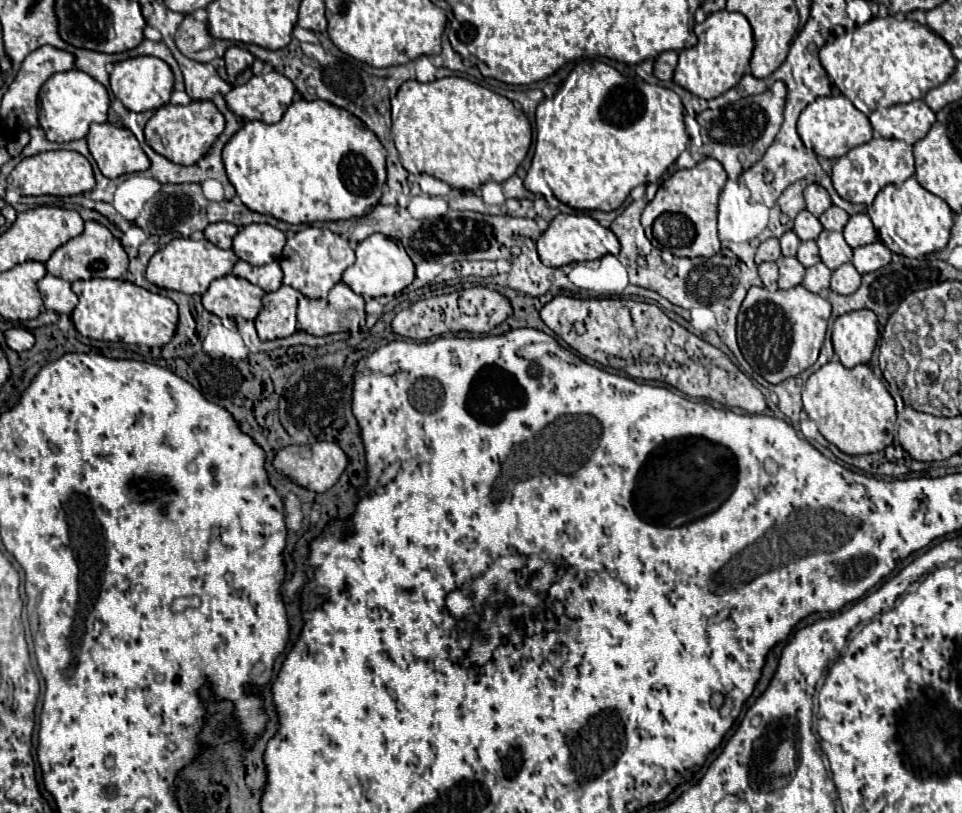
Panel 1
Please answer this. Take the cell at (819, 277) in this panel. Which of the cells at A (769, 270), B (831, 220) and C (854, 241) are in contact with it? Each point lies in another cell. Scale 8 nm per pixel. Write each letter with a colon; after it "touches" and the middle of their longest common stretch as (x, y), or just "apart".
A: apart
B: apart
C: apart

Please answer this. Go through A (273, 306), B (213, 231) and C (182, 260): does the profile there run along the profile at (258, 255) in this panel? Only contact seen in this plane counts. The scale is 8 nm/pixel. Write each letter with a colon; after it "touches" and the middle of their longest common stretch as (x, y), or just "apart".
A: apart
B: touches (233, 237)
C: touches (235, 254)

